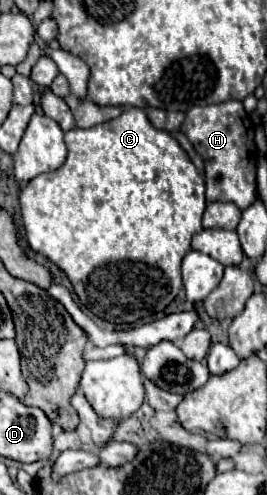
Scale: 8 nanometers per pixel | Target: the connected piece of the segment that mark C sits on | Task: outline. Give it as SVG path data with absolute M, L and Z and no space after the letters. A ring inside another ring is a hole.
M138 107L126 109L120 117L100 123L90 129L70 129L64 137L66 147L68 147L68 159L66 163L50 173L42 173L34 177L20 193L20 207L22 207L22 221L26 227L26 241L30 249L34 249L40 255L46 255L52 263L56 263L66 277L70 279L80 303L94 313L96 317L108 321L108 323L136 323L140 319L150 319L160 315L178 295L182 289L182 275L180 275L180 263L182 257L190 251L190 239L194 233L200 233L202 229L202 215L206 209L206 199L204 199L204 177L198 173L198 169L192 165L188 159L186 151L178 145L178 141L164 131L158 131L152 127L148 121L146 113Z

